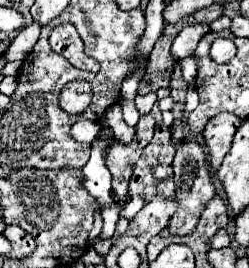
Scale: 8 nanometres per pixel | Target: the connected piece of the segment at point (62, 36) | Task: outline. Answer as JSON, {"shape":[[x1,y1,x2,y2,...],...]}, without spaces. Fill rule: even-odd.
{"shape":[[61,23,59,27,55,27,49,41,51,41,53,51,61,53,75,67,87,69,87,71,93,71,93,73,99,71,99,63,95,59,91,59,89,55,85,55,81,37,77,35,77,29,71,23]]}

